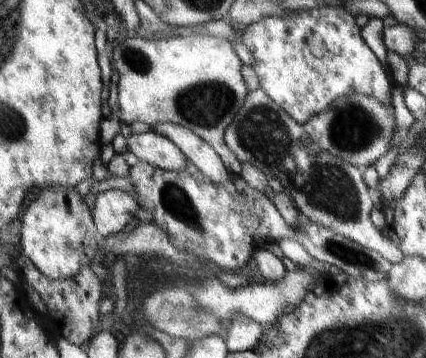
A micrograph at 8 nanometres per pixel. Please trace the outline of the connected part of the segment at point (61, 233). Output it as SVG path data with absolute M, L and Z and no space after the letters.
M53 187L38 193L38 199L30 202L22 216L22 229L20 237L16 240L20 252L28 257L32 264L51 281L61 281L72 278L80 272L83 266L89 266L95 257L101 237L93 221L93 216L88 211L84 197L80 196L75 187Z

